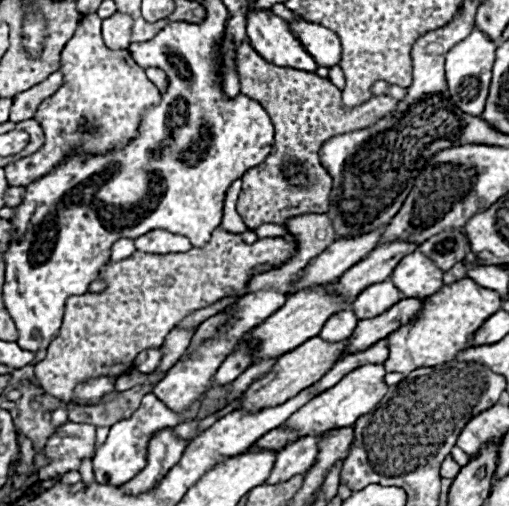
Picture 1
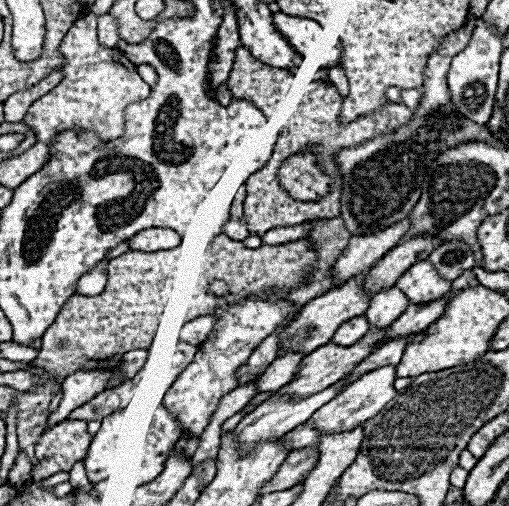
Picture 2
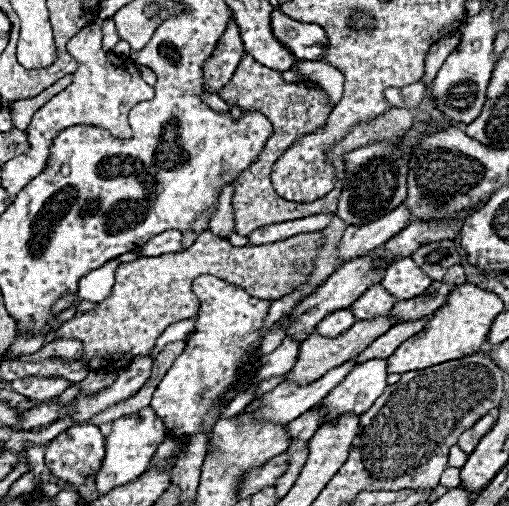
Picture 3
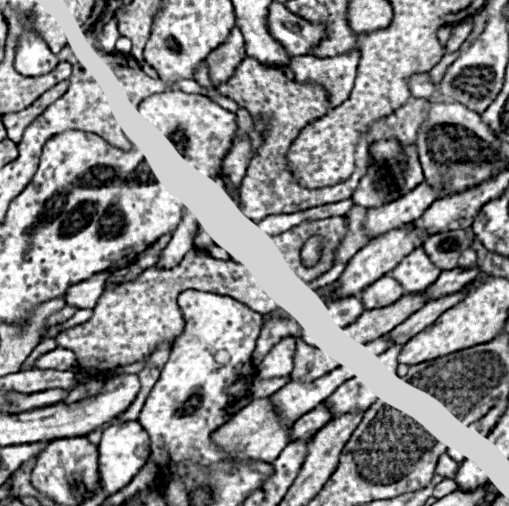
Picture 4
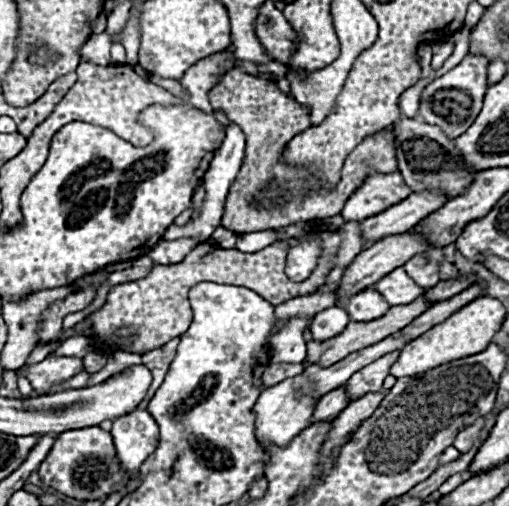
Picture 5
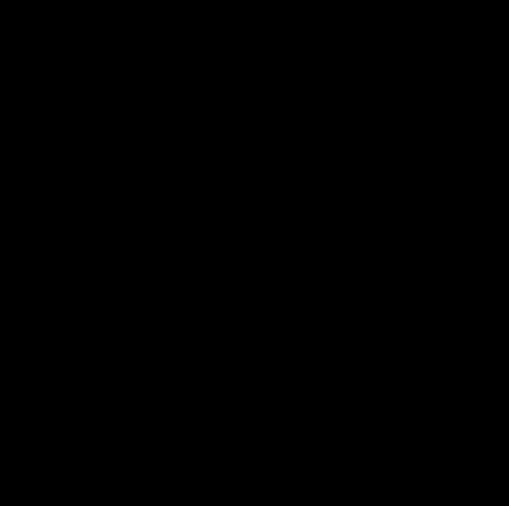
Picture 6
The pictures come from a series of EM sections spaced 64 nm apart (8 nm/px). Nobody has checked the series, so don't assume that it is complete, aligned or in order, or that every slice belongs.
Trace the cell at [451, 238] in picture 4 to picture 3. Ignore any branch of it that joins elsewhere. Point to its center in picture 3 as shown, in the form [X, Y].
[435, 259]

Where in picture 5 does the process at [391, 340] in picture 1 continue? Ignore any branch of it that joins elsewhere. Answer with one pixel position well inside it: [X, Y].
[467, 333]

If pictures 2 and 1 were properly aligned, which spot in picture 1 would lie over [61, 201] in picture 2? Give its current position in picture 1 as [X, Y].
[66, 203]

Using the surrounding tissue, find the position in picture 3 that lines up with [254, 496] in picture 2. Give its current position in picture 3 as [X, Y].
[244, 491]

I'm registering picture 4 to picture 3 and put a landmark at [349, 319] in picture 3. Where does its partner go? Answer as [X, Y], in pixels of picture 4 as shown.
[360, 308]

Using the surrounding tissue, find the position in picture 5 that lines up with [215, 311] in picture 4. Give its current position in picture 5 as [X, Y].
[226, 300]

